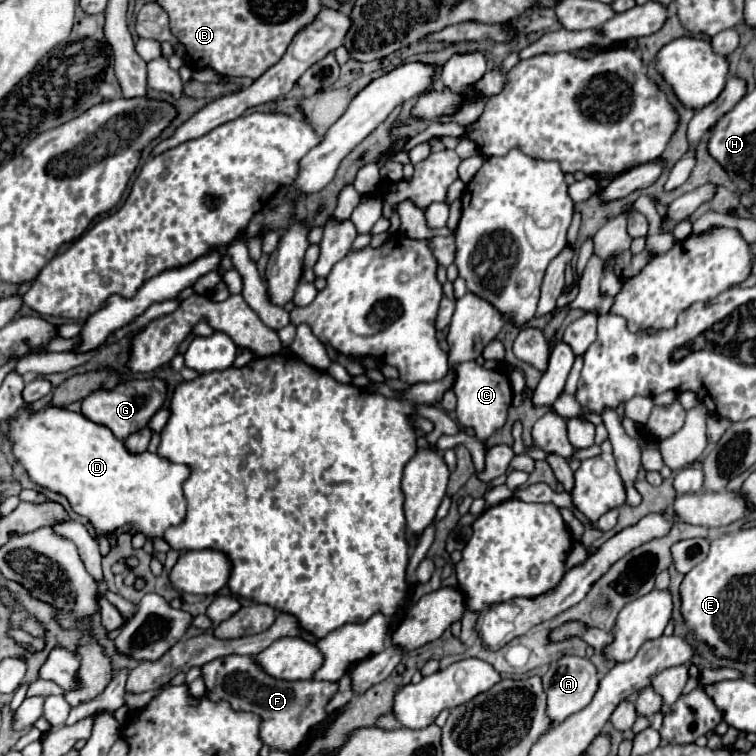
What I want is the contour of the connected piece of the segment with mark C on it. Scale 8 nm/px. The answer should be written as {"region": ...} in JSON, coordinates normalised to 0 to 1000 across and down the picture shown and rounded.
{"region":[[[630,478],[603,483],[603,493],[606,493],[606,501],[601,509],[601,520],[606,525],[606,538],[603,538],[606,560],[611,565],[627,567],[630,578],[640,586],[656,567],[661,567],[669,560],[672,541],[677,533],[675,501],[669,493],[653,491],[653,488],[640,488]]]}

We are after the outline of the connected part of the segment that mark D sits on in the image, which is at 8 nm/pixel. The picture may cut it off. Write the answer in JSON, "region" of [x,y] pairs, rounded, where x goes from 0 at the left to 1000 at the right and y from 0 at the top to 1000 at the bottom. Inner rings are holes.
{"region":[[[71,536],[56,544],[26,541],[19,552],[8,557],[8,578],[13,586],[19,615],[29,618],[45,642],[85,655],[95,676],[106,684],[114,684],[124,694],[130,708],[140,702],[153,702],[161,694],[175,694],[175,705],[214,710],[222,697],[243,689],[246,663],[241,652],[241,639],[251,628],[251,620],[246,615],[230,615],[209,604],[206,599],[169,599],[164,583],[153,581],[146,567],[116,557],[108,546],[98,546],[93,541]]]}

